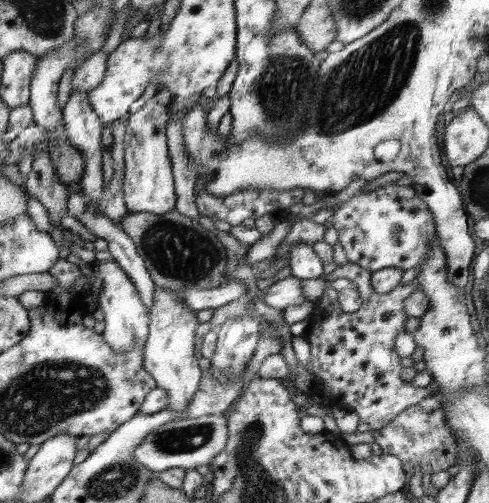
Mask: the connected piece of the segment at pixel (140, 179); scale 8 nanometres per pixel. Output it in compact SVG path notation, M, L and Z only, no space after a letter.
M153 97L128 117L124 134L122 191L129 213L147 212L153 215L165 215L176 209L174 178L166 137L168 116L167 106Z

